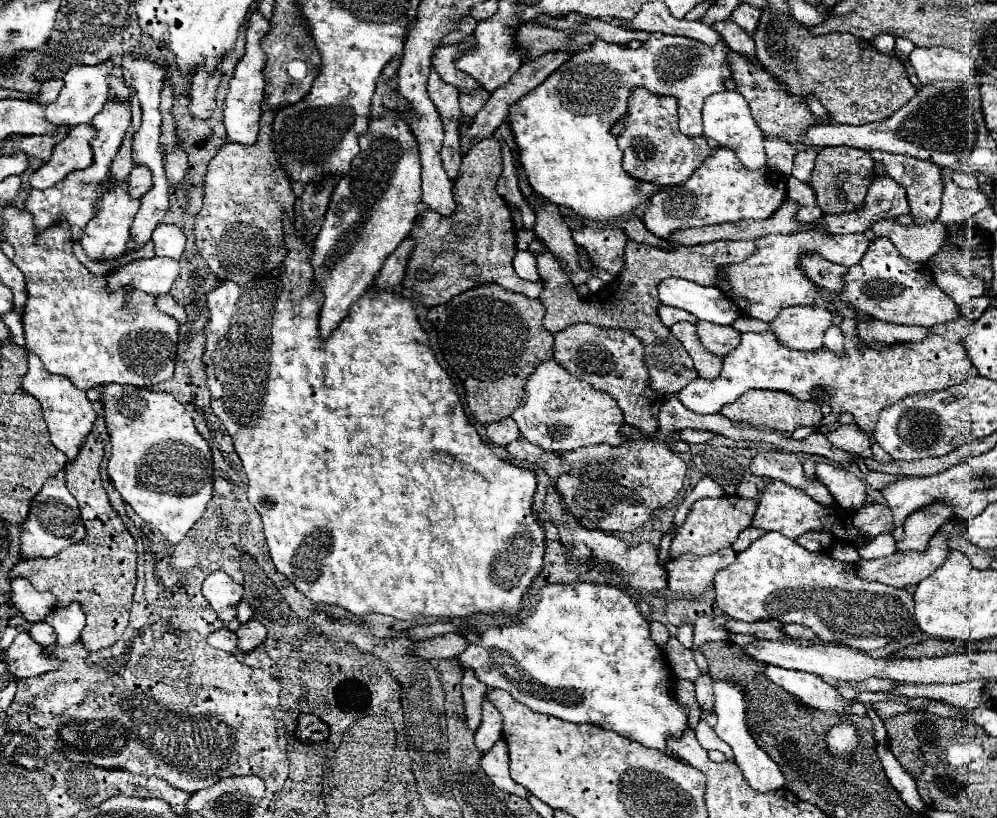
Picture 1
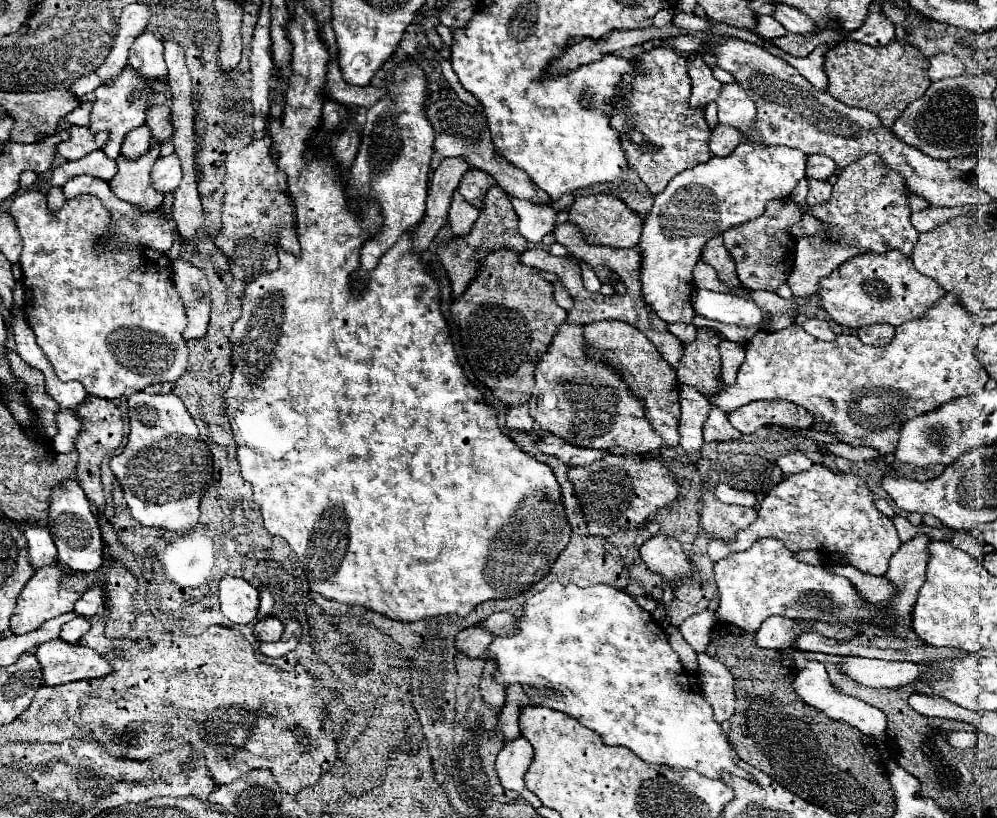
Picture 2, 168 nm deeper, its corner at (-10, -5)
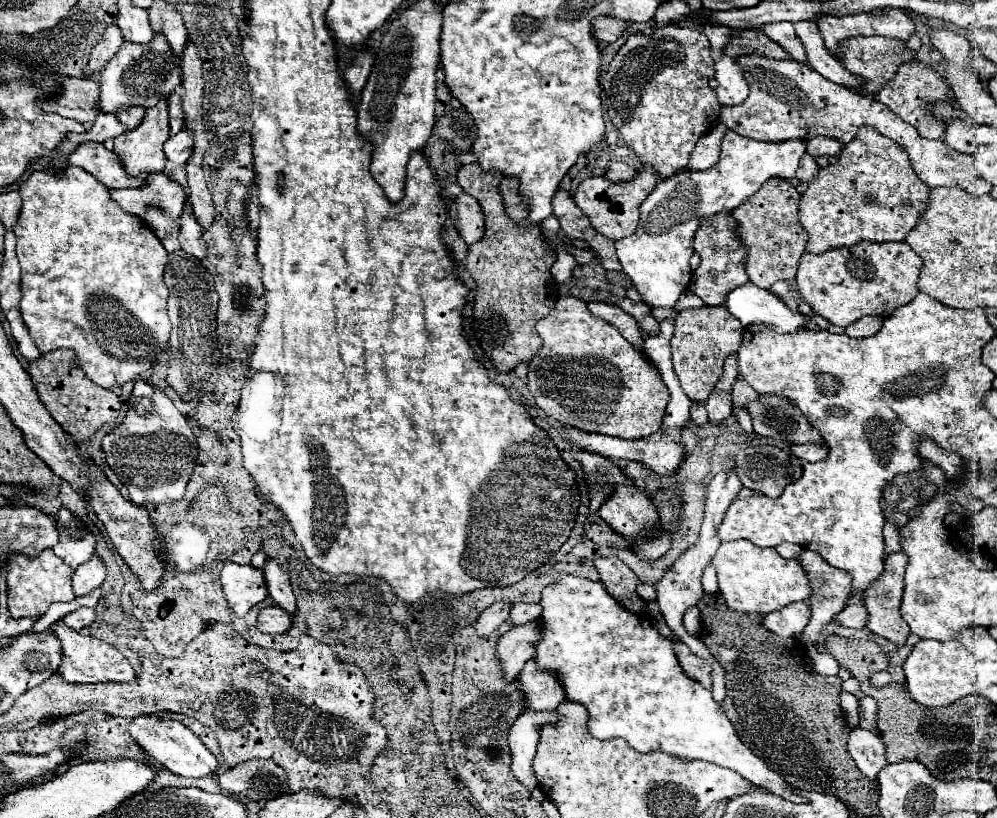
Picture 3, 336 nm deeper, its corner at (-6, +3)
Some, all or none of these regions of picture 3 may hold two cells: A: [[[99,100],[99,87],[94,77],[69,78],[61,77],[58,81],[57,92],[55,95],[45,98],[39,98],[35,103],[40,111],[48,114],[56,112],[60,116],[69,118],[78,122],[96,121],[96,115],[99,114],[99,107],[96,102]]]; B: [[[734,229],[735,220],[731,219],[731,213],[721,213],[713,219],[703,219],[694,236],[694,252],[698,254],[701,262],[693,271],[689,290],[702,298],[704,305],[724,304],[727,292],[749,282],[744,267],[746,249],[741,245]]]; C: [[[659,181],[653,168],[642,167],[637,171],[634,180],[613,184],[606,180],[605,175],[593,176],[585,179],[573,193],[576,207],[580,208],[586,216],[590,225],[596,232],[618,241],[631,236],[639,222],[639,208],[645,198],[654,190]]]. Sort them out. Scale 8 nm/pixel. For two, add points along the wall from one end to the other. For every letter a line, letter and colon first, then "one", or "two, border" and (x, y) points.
A: one
B: one
C: one

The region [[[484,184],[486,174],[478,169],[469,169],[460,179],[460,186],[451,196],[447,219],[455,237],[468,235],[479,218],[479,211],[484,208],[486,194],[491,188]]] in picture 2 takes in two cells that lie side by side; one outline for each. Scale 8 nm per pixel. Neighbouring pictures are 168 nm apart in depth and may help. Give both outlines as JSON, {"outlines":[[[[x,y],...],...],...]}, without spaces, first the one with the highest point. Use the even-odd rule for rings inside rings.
{"outlines":[[[[469,169],[460,179],[457,192],[460,192],[460,195],[474,208],[481,211],[484,208],[486,194],[491,188],[490,186],[484,186],[484,184],[486,184],[486,174],[482,170]]],[[[454,191],[453,196],[451,196],[447,221],[450,222],[455,237],[468,235],[472,225],[476,223],[478,218],[478,209],[468,203],[467,200],[460,195],[460,192]]]]}

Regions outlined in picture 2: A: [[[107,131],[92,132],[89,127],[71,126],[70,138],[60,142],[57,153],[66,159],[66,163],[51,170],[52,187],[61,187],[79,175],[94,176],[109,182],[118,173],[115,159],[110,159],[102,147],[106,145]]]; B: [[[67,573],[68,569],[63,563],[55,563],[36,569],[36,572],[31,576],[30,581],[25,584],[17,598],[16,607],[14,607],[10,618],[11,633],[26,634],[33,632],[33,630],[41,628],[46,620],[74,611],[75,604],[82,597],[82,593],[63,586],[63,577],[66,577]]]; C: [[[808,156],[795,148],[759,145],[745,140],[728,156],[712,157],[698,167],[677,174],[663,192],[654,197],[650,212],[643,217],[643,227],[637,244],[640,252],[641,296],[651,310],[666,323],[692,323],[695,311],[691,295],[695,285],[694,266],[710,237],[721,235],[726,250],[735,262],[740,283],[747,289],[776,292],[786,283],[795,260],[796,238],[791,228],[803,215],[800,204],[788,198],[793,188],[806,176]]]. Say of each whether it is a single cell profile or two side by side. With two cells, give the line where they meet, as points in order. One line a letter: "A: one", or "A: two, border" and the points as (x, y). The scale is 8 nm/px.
A: two, border (101, 149), (94, 149), (77, 159), (67, 161)
B: one
C: two, border (787, 198), (772, 198), (765, 205), (760, 215), (730, 227), (720, 234)

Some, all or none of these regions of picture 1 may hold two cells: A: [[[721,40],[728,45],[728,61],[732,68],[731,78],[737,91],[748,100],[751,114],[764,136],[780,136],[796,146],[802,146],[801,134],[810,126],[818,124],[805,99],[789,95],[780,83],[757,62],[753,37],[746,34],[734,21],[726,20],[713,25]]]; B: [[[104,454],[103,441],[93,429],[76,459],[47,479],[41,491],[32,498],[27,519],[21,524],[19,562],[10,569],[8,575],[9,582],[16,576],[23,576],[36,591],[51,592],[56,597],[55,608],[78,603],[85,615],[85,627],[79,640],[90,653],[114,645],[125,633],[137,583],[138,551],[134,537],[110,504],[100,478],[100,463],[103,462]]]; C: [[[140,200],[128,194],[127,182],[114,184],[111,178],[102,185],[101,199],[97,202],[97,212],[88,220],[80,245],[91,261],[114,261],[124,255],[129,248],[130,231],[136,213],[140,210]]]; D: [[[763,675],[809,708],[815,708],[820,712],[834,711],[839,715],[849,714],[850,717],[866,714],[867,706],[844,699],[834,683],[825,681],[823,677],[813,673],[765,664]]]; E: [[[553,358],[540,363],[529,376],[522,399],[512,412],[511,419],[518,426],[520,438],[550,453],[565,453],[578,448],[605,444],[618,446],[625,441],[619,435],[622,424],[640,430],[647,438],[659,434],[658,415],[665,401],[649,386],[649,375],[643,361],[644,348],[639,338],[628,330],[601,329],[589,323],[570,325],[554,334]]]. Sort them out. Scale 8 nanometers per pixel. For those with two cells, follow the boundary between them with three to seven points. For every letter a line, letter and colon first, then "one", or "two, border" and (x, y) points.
A: two, border (729, 50), (734, 50), (756, 62)
B: two, border (65, 469), (67, 490), (80, 511), (83, 539), (52, 556), (19, 560)
C: one
D: one
E: two, border (553, 357), (570, 374), (582, 378), (596, 390), (609, 394), (619, 406), (625, 423)

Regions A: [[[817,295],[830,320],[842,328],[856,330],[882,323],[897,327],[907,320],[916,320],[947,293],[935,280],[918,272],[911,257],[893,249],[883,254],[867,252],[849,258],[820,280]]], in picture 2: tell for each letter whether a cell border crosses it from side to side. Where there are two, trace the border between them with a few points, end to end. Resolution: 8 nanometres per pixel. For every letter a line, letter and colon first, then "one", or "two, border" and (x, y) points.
A: one

